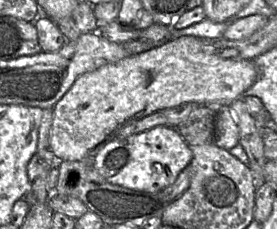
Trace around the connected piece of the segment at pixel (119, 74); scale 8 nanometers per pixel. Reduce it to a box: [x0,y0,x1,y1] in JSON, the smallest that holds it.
[49,36,258,160]

